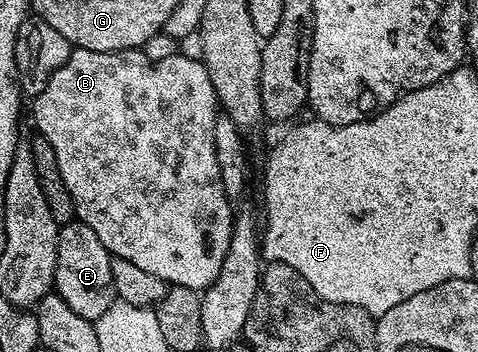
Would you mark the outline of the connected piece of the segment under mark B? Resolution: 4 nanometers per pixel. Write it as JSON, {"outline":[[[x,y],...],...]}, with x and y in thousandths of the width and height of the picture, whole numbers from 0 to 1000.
{"outline":[[[153,139],[140,179],[132,179],[132,190],[123,190],[96,224],[94,239],[84,244],[75,267],[79,276],[69,287],[69,344],[77,352],[75,375],[94,389],[98,406],[107,406],[107,418],[115,418],[115,452],[123,452],[132,520],[140,520],[140,543],[149,543],[149,565],[157,577],[159,625],[190,645],[190,656],[207,668],[207,690],[215,690],[215,702],[224,702],[224,713],[236,730],[255,730],[266,736],[266,747],[282,747],[291,770],[310,770],[314,781],[341,793],[347,813],[372,810],[427,827],[450,804],[460,759],[467,756],[477,693],[483,690],[492,594],[483,580],[483,563],[471,548],[450,440],[446,364],[458,330],[450,247],[441,236],[441,213],[433,213],[427,173],[404,162],[372,156],[318,173],[308,168],[308,156],[295,139],[259,139],[230,151]]]}

